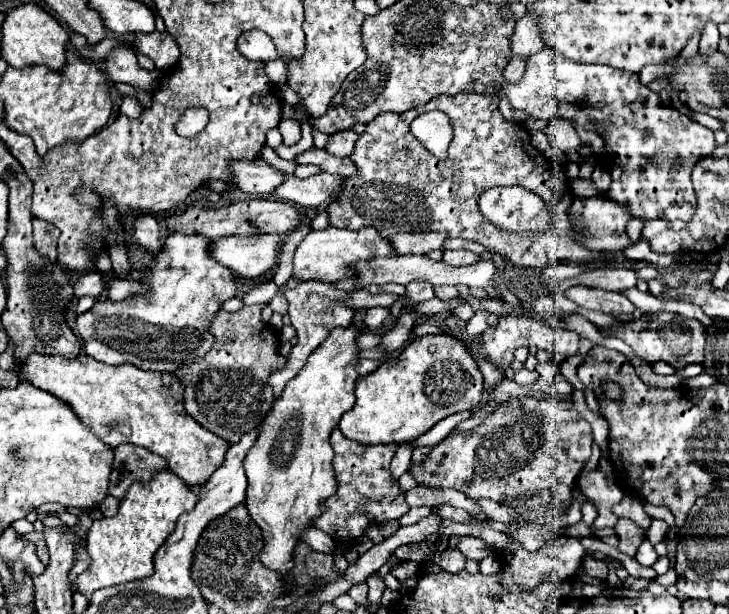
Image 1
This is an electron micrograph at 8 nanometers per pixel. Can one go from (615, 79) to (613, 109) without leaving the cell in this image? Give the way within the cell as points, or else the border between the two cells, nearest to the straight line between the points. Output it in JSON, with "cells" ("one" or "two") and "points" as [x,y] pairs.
{"cells":"one","points":[[614,94],[619,102]]}

